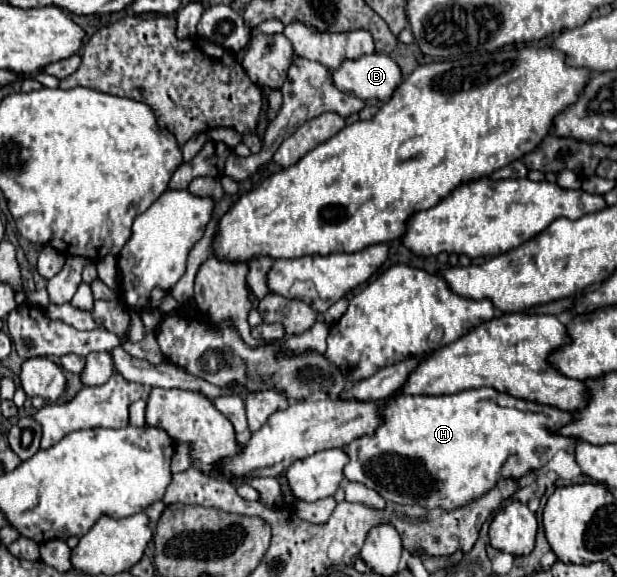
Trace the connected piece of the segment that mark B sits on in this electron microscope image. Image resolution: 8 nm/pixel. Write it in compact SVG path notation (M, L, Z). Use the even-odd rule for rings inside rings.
M380 53L364 55L356 61L344 61L340 69L332 71L334 85L358 99L388 101L402 81L400 67Z

